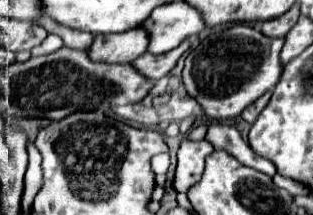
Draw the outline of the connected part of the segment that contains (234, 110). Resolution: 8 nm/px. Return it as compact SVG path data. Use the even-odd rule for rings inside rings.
M232 25L226 29L212 29L204 35L200 45L192 49L184 65L184 85L210 119L234 119L262 93L272 89L282 73L280 49L284 39L264 37L250 25Z

